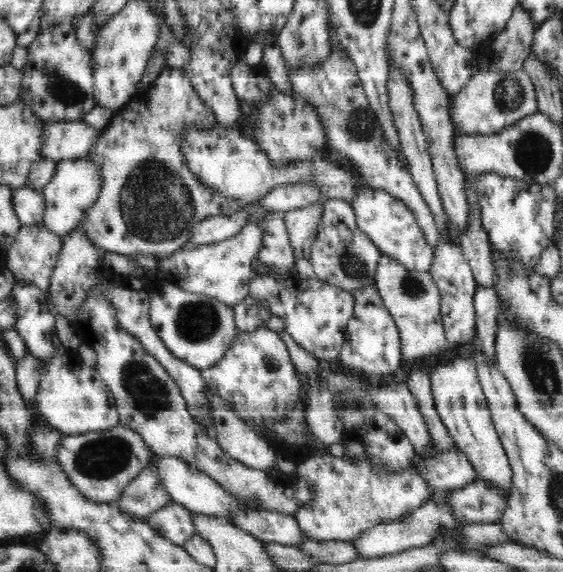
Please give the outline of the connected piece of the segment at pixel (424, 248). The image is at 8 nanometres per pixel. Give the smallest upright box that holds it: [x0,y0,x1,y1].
[350,188,434,273]

